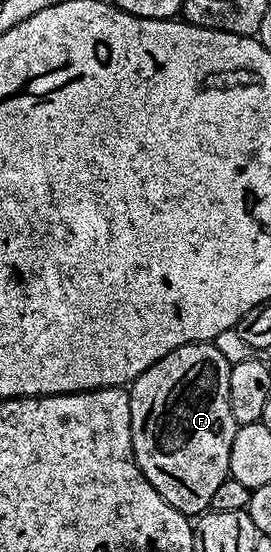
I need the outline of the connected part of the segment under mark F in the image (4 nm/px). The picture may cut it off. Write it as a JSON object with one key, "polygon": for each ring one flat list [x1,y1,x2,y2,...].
{"polygon":[[212,341,187,343,150,365,128,391,136,464,156,492,189,517,205,514,218,485,230,478,230,449,238,426,230,413,231,368]]}

